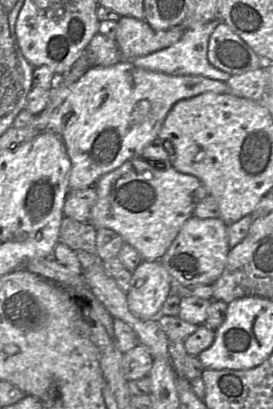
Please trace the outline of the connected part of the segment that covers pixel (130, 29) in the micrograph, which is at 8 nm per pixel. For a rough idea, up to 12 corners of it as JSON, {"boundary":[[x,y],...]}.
{"boundary":[[124,16],[115,41],[123,61],[174,44],[182,26],[154,30]]}

